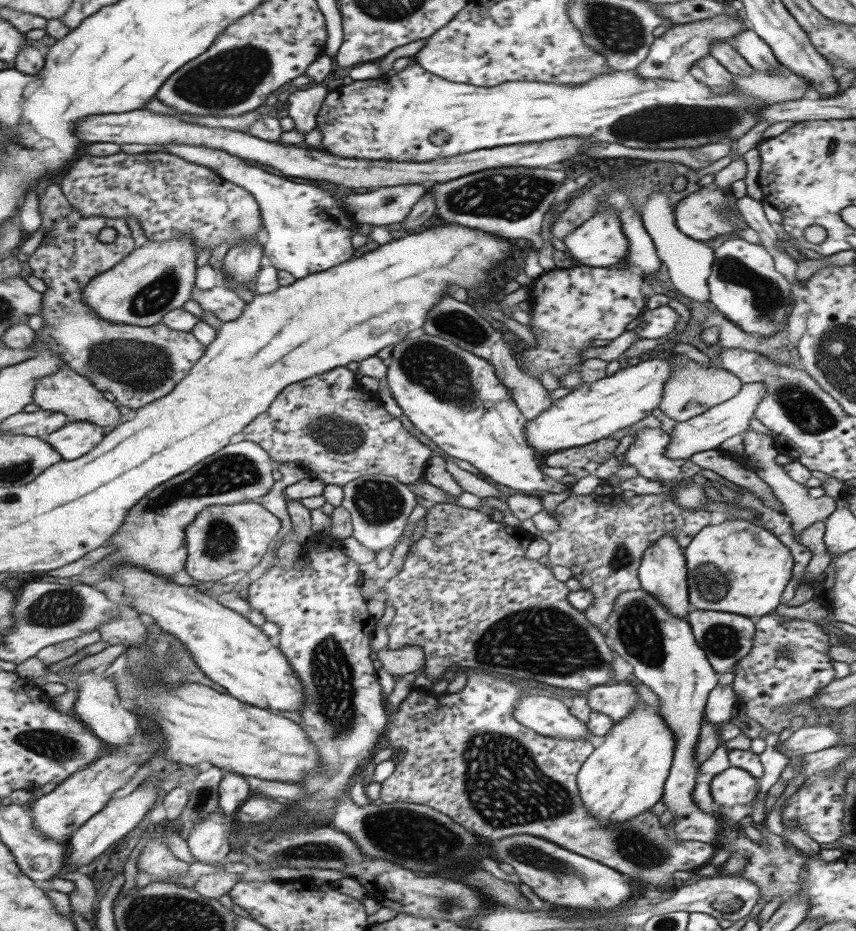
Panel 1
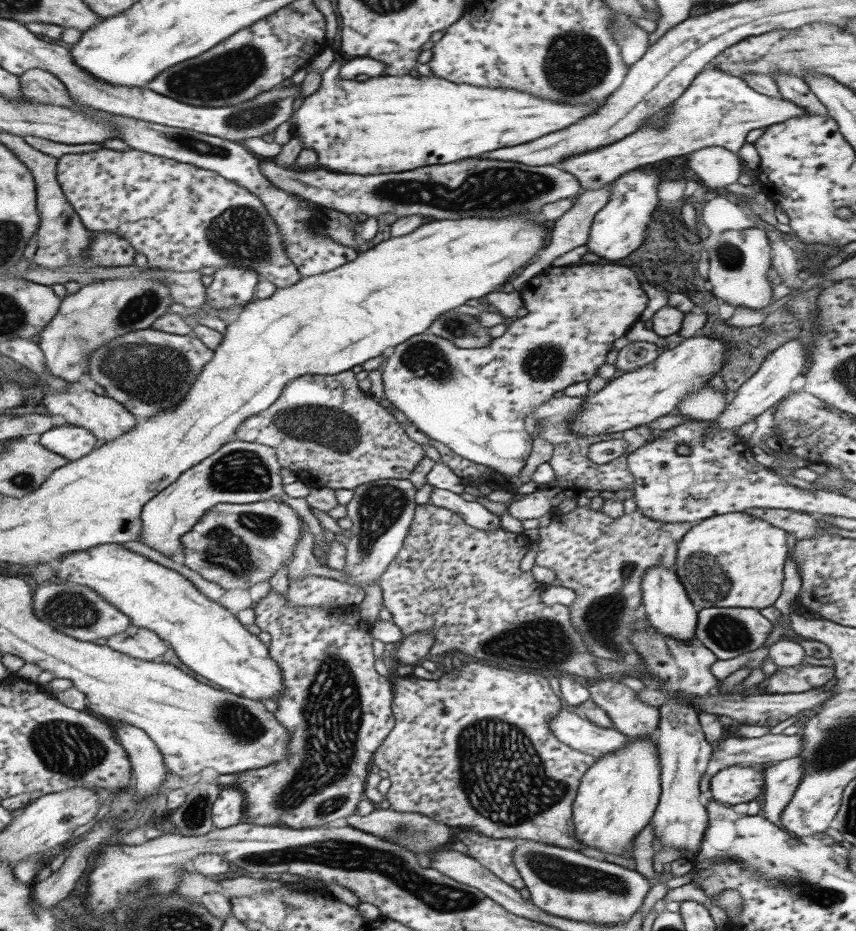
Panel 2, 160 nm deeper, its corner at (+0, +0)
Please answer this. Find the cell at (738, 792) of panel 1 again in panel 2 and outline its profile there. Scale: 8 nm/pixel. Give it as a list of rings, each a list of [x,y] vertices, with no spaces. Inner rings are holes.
[[[731,765],[719,770],[709,781],[711,799],[722,805],[749,802],[761,792],[763,779],[751,767]]]

